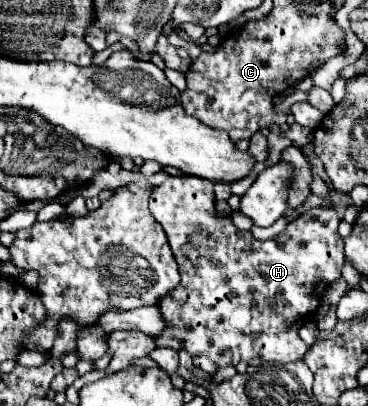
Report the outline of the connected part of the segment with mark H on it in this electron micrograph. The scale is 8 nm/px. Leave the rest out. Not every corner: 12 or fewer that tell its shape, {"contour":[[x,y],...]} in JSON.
{"contour":[[213,184],[153,186],[179,286],[157,346],[215,374],[297,362],[345,254],[335,208],[271,240]]}

